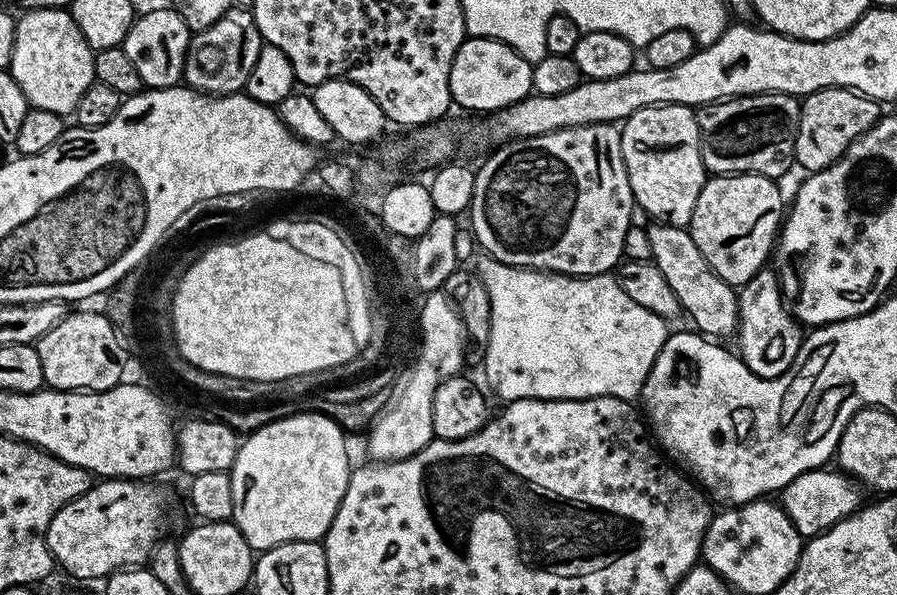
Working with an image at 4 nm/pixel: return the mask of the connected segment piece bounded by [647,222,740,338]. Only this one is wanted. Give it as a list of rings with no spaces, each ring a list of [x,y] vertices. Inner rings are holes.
[[[659,222],[647,225],[648,237],[650,238],[651,263],[666,278],[670,290],[674,290],[674,298],[678,298],[683,315],[693,320],[695,331],[709,338],[724,338],[720,336],[737,335],[740,326],[740,301],[737,289],[728,284],[702,258],[702,250],[698,250],[694,243],[692,233],[687,228],[670,226]]]

